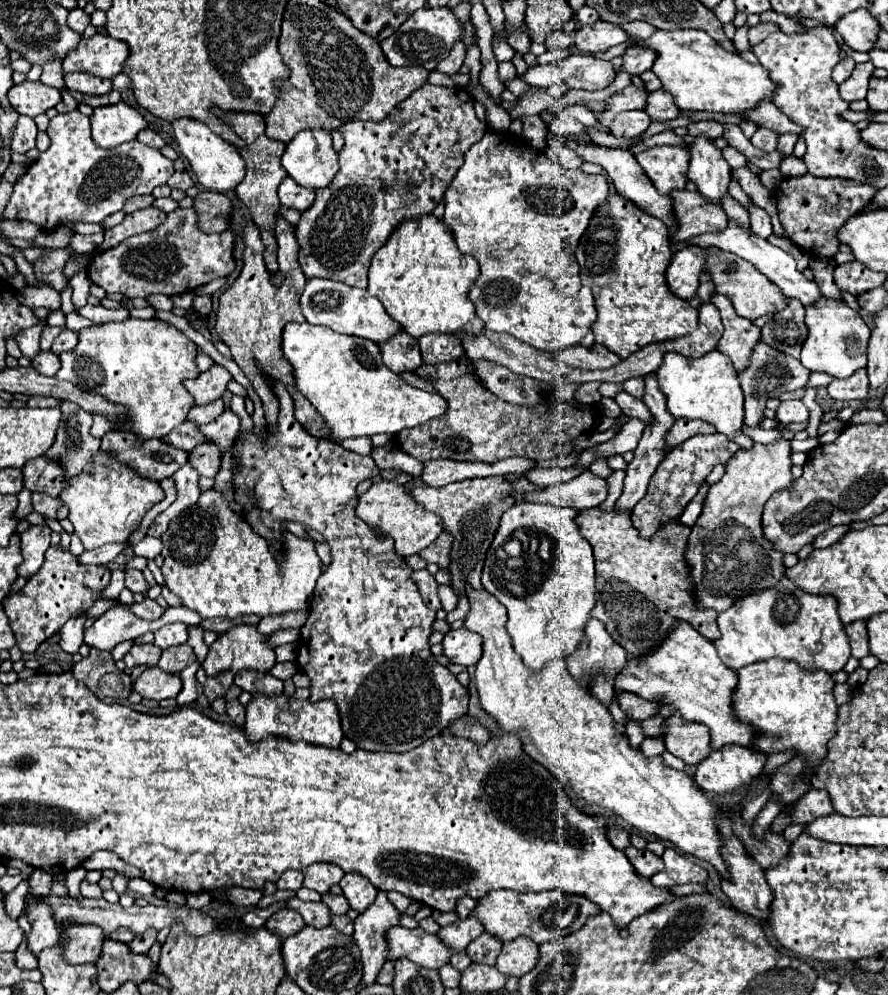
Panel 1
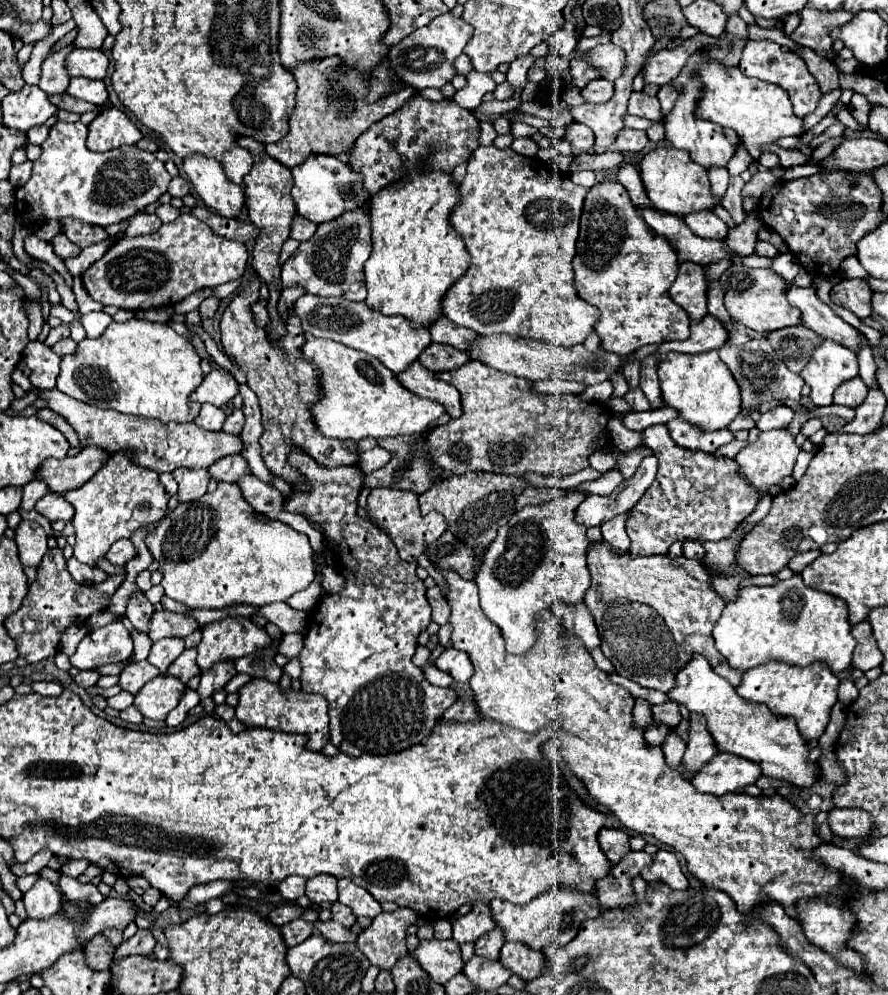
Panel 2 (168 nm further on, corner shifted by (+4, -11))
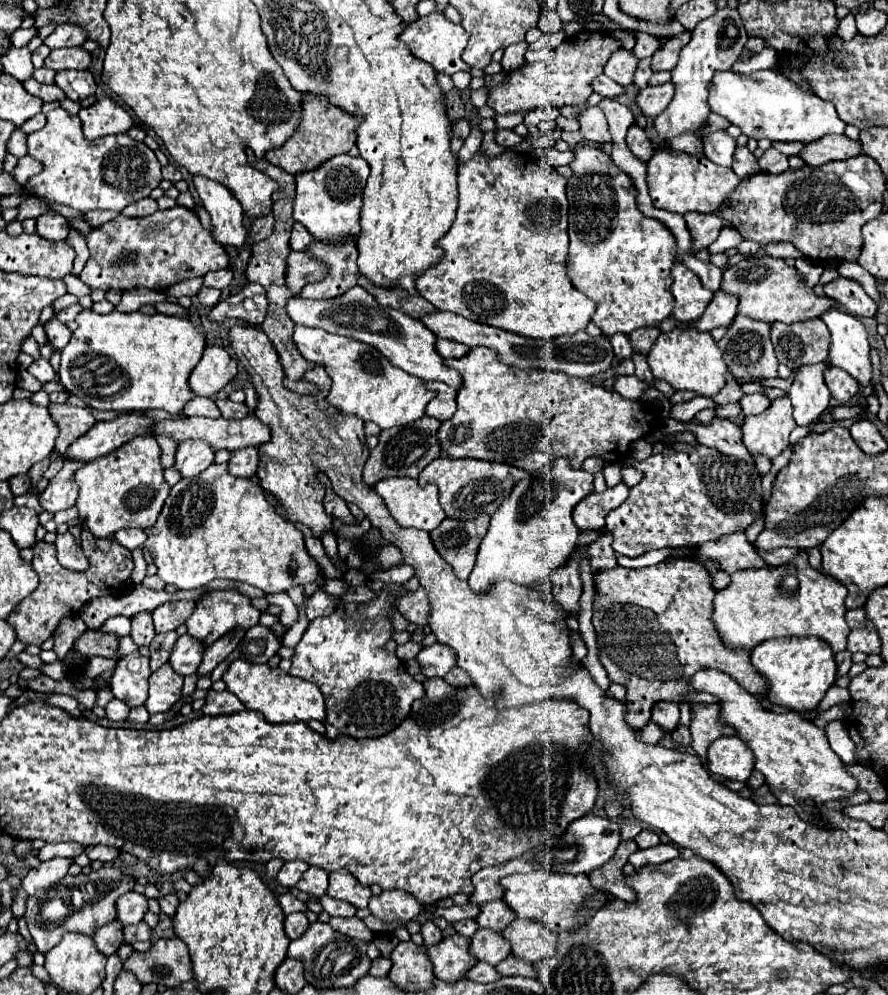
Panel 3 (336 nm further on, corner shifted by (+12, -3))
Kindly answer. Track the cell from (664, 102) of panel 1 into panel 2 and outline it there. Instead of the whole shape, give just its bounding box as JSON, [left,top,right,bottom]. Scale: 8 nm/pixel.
[658,84,678,114]

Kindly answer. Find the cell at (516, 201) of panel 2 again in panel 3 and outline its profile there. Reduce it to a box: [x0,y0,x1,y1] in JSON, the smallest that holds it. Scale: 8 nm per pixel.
[418,150,596,338]

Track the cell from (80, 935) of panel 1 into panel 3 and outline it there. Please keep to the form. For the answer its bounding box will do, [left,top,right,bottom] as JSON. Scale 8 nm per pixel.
[94,922,124,956]

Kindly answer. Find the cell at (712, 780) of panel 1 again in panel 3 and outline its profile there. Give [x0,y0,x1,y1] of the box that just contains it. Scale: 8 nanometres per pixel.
[706,736,754,782]

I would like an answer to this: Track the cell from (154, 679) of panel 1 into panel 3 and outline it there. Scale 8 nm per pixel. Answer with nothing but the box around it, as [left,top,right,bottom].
[144,664,184,714]

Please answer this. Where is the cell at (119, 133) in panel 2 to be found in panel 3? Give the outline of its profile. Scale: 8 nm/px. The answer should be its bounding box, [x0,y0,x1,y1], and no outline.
[78,98,134,140]

